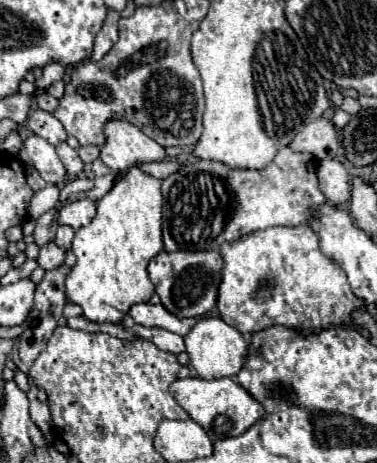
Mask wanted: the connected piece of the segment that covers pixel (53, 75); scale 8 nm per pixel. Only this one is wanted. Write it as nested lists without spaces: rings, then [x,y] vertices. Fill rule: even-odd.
[[[48,63],[46,67],[44,67],[44,75],[36,81],[36,87],[40,87],[40,89],[46,89],[50,83],[54,83],[54,81],[60,81],[62,77],[64,77],[64,65],[60,65],[60,63]]]

